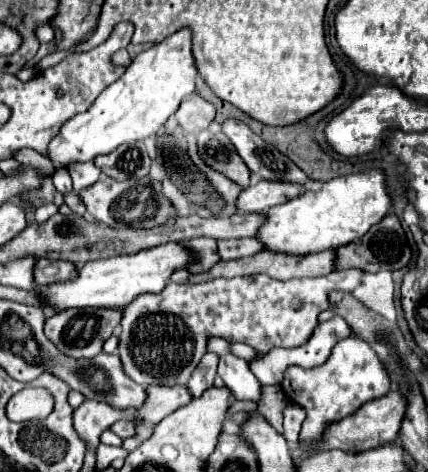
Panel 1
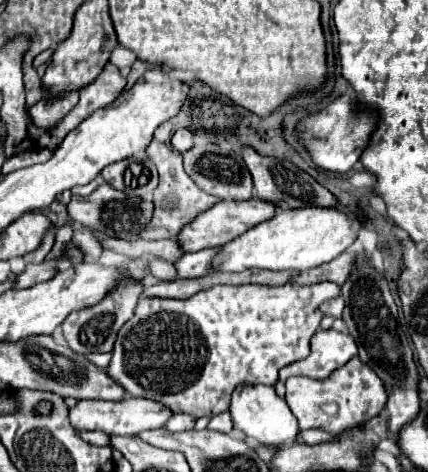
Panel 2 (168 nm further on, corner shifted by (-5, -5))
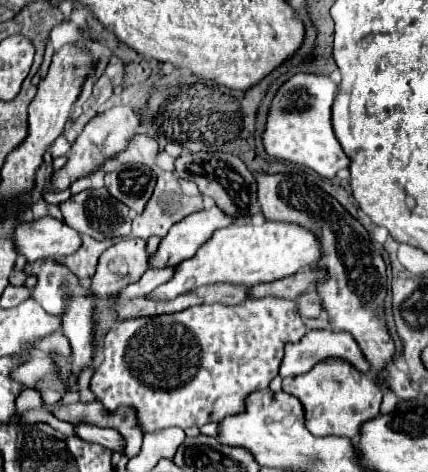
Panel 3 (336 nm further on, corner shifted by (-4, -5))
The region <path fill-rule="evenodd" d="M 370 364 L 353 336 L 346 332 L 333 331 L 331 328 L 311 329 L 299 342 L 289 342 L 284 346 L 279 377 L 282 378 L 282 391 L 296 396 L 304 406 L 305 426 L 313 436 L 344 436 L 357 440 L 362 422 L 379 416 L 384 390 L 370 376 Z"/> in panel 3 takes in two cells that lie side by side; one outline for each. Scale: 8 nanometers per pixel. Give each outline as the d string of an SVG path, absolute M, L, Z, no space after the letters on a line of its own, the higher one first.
M331 328L326 329L311 329L301 337L299 342L289 342L284 346L284 355L281 361L279 377L285 378L297 374L304 374L304 372L311 370L315 364L325 359L345 359L358 371L365 375L370 375L370 364L365 359L361 348L355 342L353 336L346 332L333 331Z
M337 357L318 362L304 374L282 378L282 391L296 396L303 403L305 426L313 436L344 436L353 441L360 435L362 422L368 422L379 416L381 401L384 397L384 390L376 383L375 376L365 375L345 359L337 359Z

